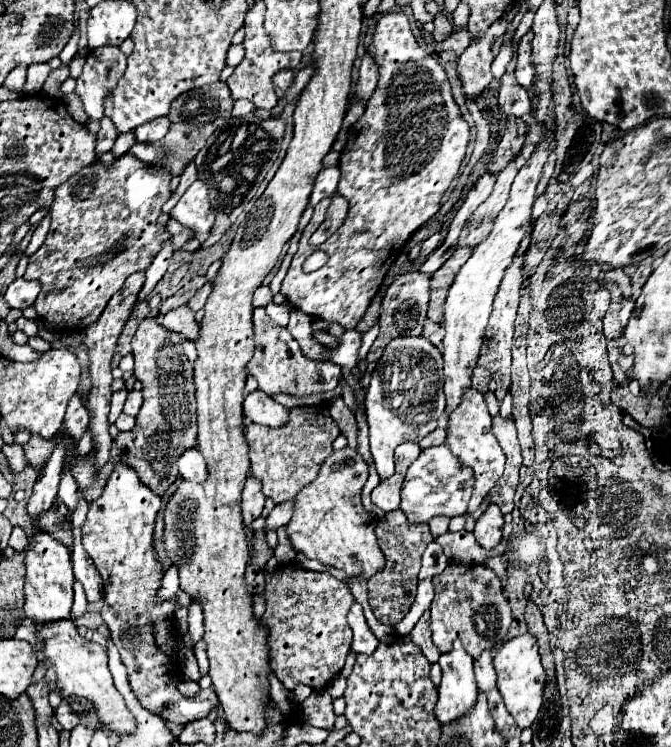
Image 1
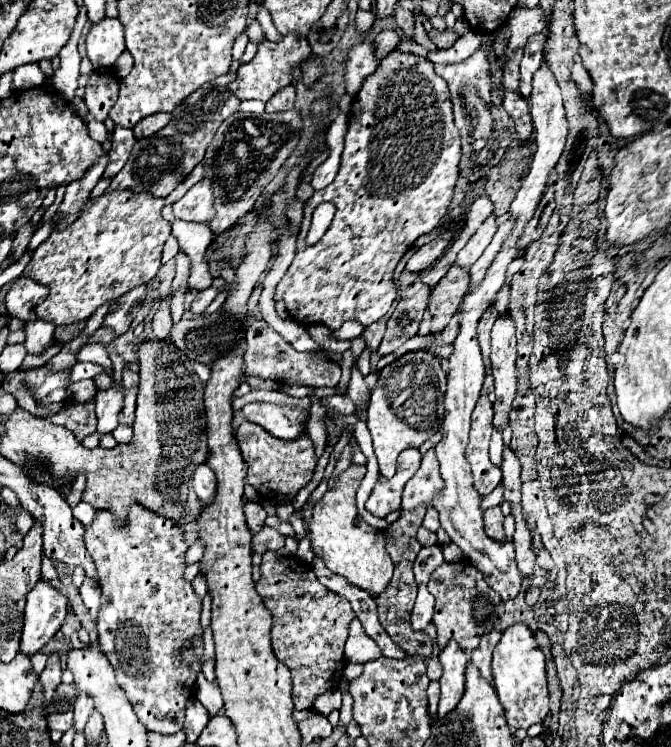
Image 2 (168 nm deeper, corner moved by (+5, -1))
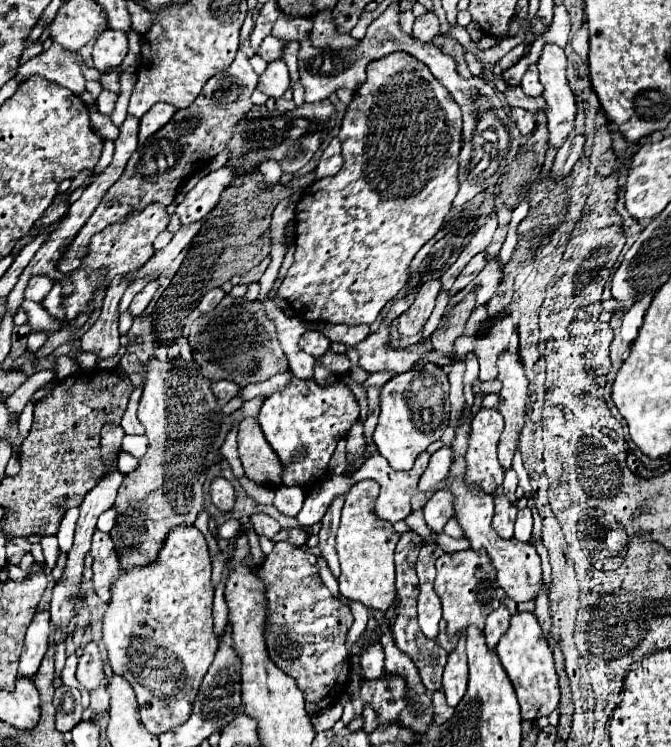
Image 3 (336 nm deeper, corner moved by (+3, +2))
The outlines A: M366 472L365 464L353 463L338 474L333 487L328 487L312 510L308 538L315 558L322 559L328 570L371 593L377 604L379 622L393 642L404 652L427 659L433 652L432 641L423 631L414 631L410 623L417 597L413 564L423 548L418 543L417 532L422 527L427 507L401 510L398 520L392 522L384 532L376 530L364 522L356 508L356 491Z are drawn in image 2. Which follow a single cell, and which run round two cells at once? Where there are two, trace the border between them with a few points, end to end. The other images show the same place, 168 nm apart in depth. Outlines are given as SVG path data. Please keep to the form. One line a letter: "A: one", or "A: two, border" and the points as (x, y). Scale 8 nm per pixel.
A: two, border (383, 532), (384, 548), (391, 559), (392, 574), (385, 587), (374, 597)

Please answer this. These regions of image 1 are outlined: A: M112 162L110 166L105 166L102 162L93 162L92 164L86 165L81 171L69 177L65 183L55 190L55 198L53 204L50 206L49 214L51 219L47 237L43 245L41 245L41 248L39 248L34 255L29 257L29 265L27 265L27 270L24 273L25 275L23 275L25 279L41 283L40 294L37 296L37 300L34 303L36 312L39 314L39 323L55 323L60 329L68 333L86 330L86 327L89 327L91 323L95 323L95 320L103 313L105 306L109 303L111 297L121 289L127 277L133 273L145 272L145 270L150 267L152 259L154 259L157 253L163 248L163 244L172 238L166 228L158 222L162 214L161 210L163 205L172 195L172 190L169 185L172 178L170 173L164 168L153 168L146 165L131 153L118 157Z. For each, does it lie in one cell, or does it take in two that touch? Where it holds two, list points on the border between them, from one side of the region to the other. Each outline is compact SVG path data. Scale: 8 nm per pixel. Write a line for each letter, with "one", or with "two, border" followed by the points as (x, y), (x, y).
A: one

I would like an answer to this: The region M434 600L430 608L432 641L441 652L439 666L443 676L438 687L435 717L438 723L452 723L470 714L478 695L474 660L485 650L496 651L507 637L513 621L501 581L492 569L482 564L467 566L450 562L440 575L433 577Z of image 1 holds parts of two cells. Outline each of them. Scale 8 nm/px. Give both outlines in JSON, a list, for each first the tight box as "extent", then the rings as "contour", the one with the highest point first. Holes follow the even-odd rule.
[{"extent":[430,562,513,659],"contour":[[[450,562],[440,575],[433,577],[434,600],[430,608],[430,628],[432,629],[432,641],[437,649],[442,653],[452,651],[452,643],[461,642],[465,651],[477,659],[485,650],[496,651],[502,646],[507,637],[507,631],[513,621],[511,616],[511,607],[505,598],[501,581],[494,575],[492,569],[482,564],[475,566],[467,566],[466,564]]]},{"extent":[434,642,478,724],"contour":[[[461,642],[452,643],[452,651],[442,653],[438,663],[443,676],[434,711],[438,723],[447,724],[470,714],[477,699],[478,686],[473,657],[465,651]]]}]

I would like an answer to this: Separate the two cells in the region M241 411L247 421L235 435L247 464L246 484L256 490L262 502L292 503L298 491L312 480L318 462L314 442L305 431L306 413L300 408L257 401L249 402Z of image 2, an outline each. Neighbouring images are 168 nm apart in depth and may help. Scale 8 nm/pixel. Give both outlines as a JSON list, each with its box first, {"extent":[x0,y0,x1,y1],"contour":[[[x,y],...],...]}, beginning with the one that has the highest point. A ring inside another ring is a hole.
[{"extent":[241,402,306,440],"contour":[[[249,402],[241,408],[247,422],[259,424],[270,435],[284,440],[295,440],[305,431],[306,413],[300,408],[266,402]]]},{"extent":[235,421,318,505],"contour":[[[246,421],[237,428],[235,435],[247,464],[246,484],[256,490],[262,502],[276,505],[292,503],[298,491],[312,480],[318,458],[308,432],[301,432],[295,440],[284,440],[270,435],[259,424]]]}]

